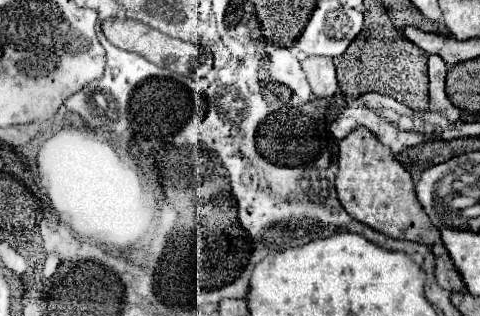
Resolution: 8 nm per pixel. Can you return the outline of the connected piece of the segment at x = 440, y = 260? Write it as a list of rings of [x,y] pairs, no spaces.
[[[434,243],[432,253],[434,253],[434,277],[436,277],[438,285],[452,293],[464,291],[464,283],[456,271],[456,267],[450,261],[446,247],[442,243]]]

